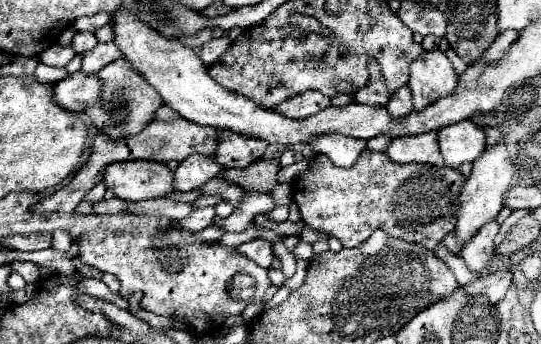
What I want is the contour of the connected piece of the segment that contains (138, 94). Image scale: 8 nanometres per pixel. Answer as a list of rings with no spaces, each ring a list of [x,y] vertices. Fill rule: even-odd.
[[[117,60],[117,62],[107,64],[105,68],[97,72],[97,76],[105,82],[105,94],[95,106],[89,106],[85,114],[91,118],[89,122],[97,130],[103,130],[111,138],[123,138],[123,136],[141,132],[147,120],[151,120],[155,116],[155,110],[163,104],[155,88],[151,88],[127,60]]]

